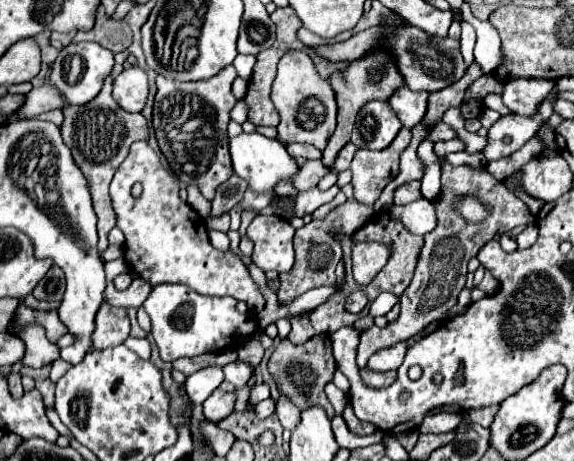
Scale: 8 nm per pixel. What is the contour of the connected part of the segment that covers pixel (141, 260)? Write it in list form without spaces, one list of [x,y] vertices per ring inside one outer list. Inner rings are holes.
[[[147,141],[133,143],[127,159],[119,165],[111,183],[117,227],[125,233],[123,249],[125,259],[131,265],[131,273],[147,279],[151,285],[183,283],[203,295],[231,295],[237,301],[245,301],[249,311],[259,313],[265,307],[265,297],[251,279],[247,267],[239,255],[231,251],[217,251],[209,243],[203,217],[199,217],[187,203],[179,201],[179,191],[177,178],[163,167],[160,154],[153,151]],[[135,183],[143,185],[145,195],[139,199],[131,195],[131,187]]]

